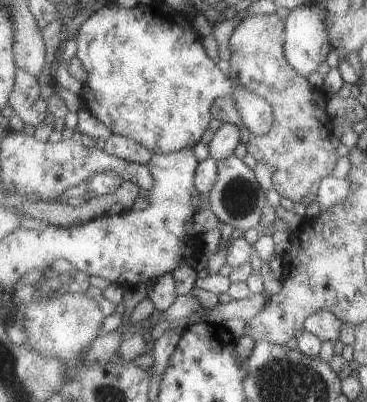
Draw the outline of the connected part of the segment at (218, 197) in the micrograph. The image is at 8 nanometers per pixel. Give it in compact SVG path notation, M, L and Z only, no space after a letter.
M229 155L218 161L218 179L215 187L208 194L209 208L219 222L245 232L251 227L257 227L261 221L261 215L263 215L263 209L270 204L270 201L266 199L266 191L259 185L257 175L249 165L245 165L237 155Z

